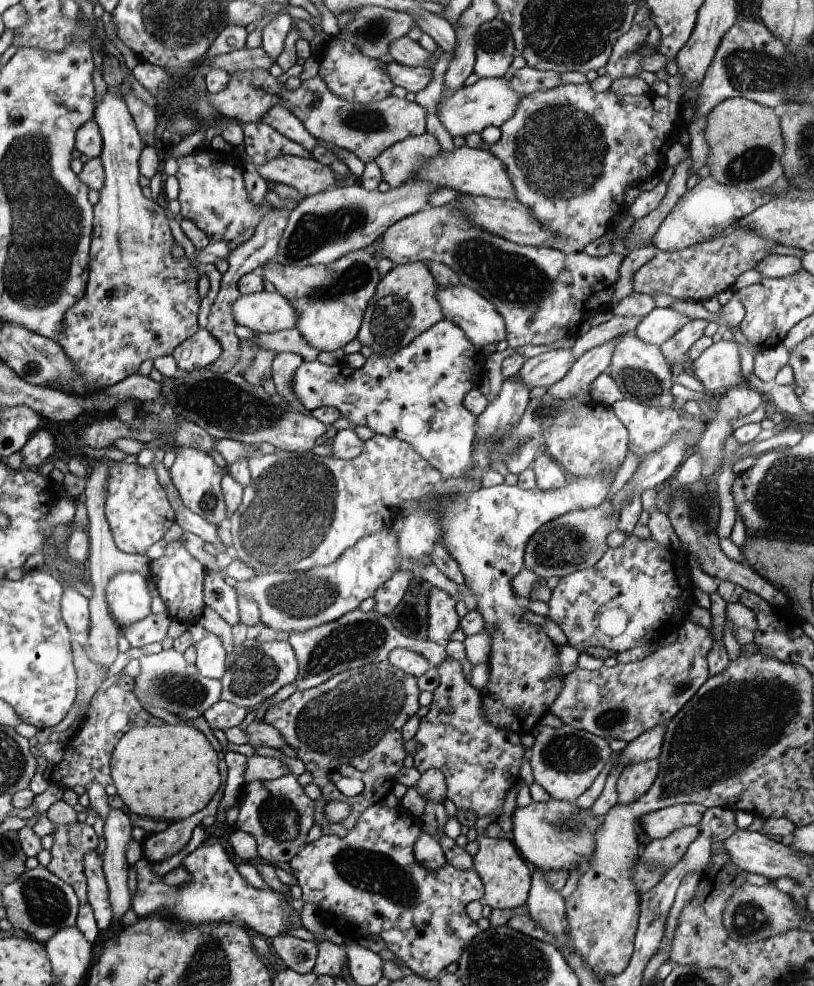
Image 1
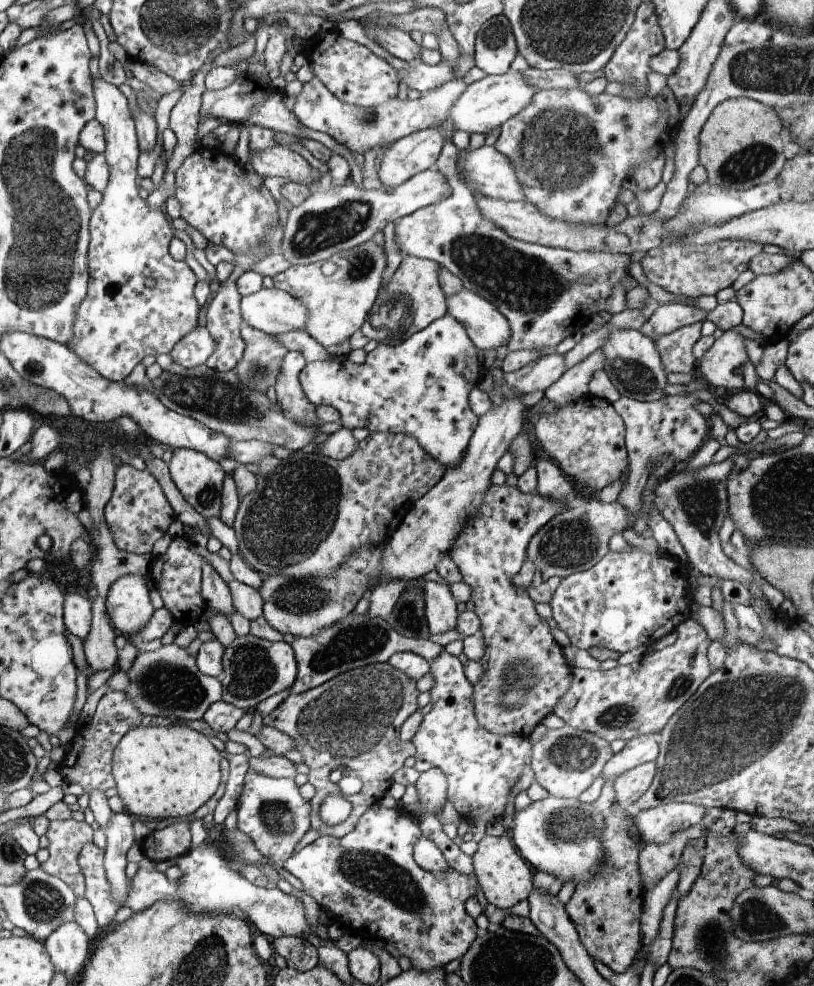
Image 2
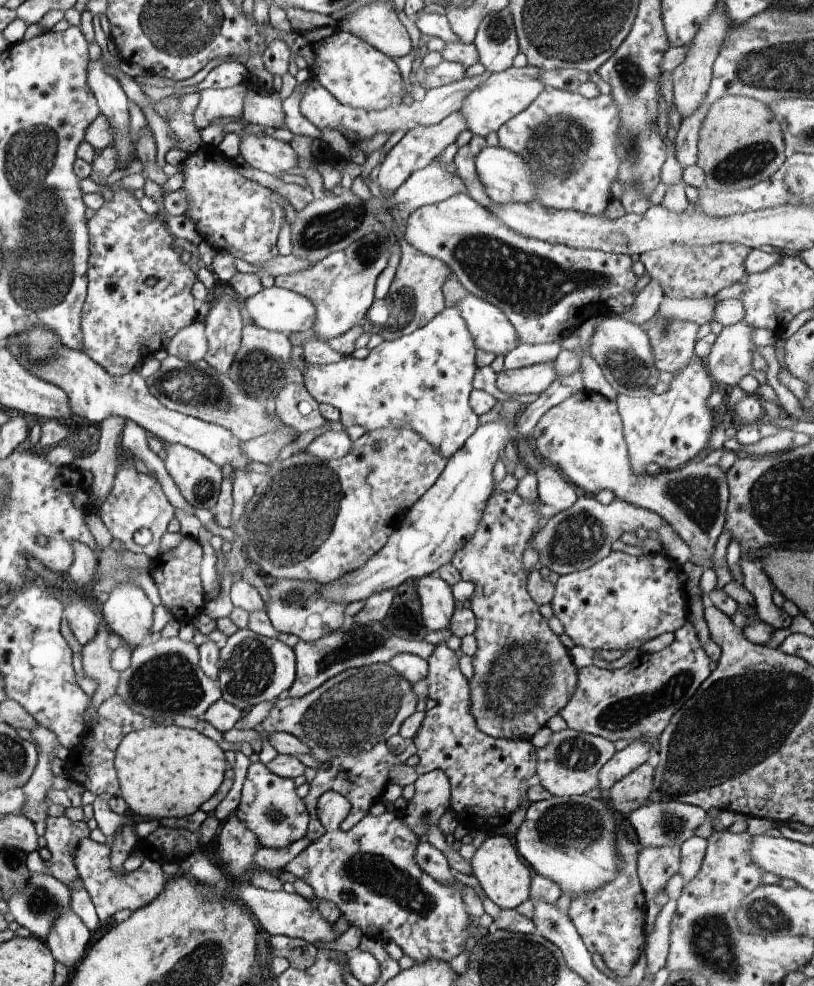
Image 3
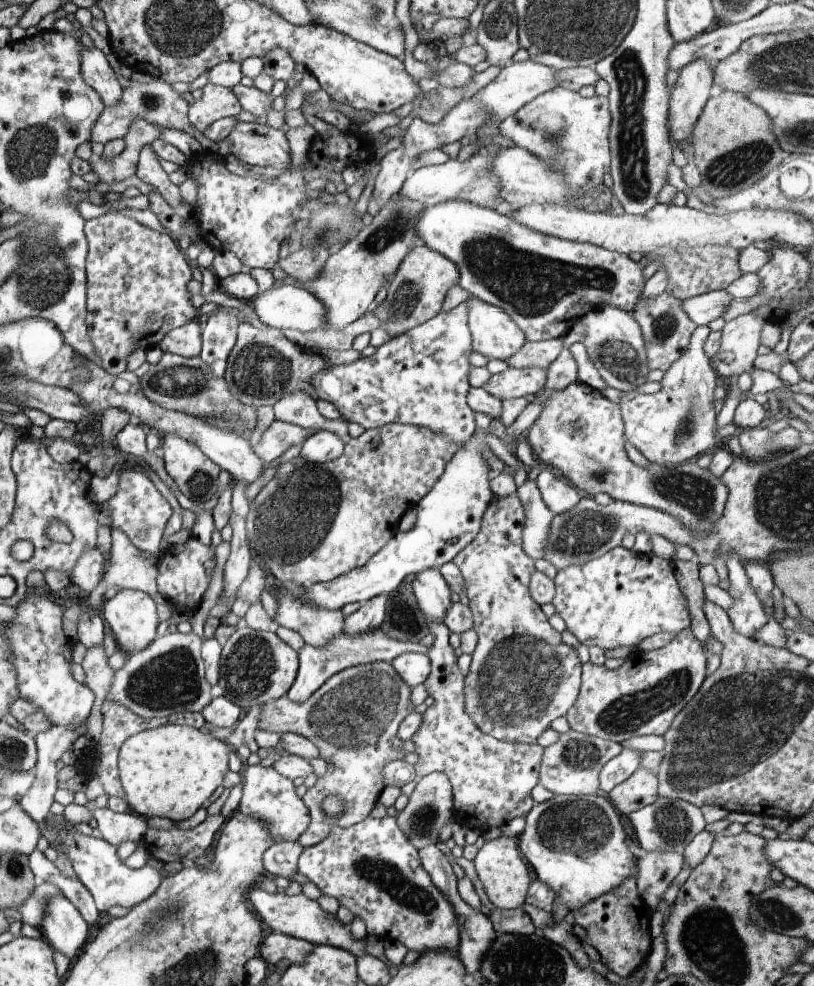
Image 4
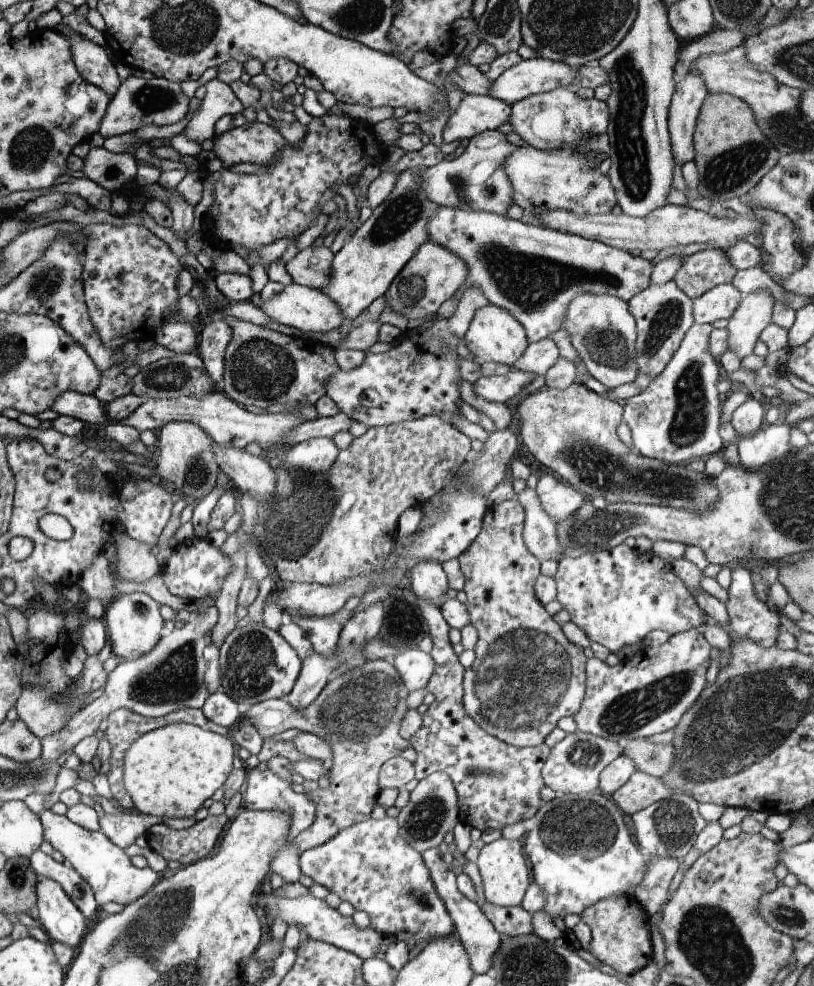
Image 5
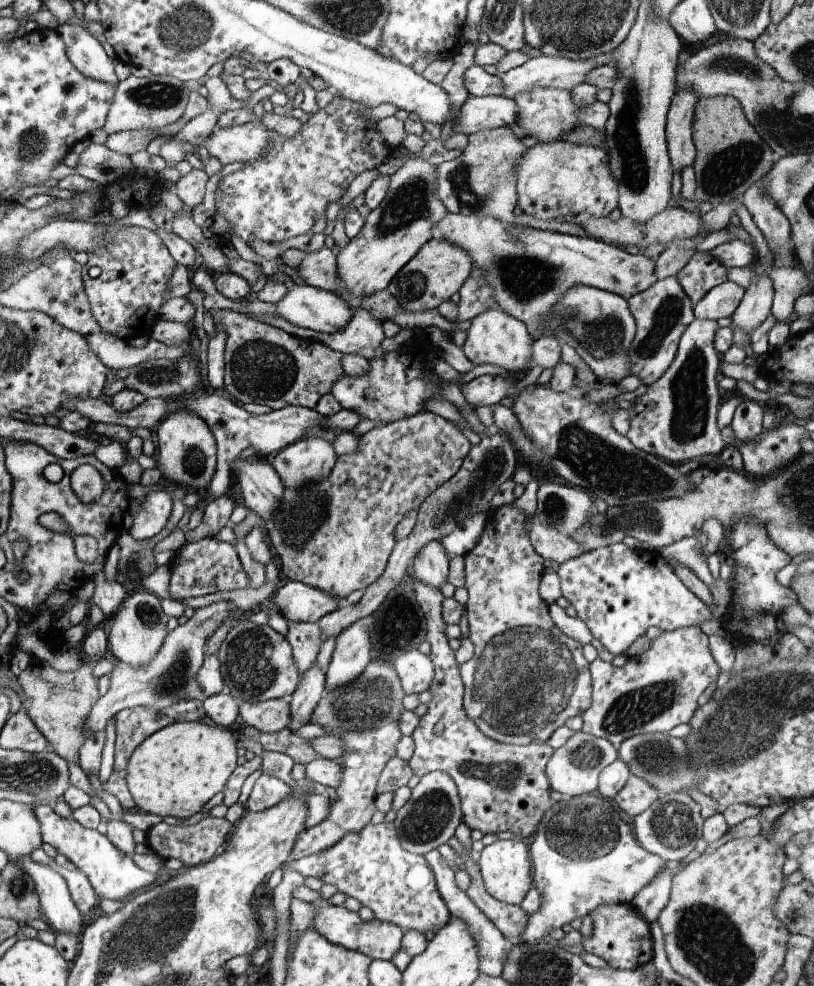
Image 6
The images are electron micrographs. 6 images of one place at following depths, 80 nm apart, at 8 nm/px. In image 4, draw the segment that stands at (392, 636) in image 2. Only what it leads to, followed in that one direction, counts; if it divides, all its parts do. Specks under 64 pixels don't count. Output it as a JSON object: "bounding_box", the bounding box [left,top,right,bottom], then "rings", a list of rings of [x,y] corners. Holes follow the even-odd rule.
{"bounding_box":[285,628,430,702],"rings":[[[381,628],[376,630],[366,630],[362,634],[346,634],[342,632],[338,638],[334,638],[332,642],[326,642],[326,646],[311,646],[304,644],[298,653],[299,668],[294,684],[285,695],[293,702],[304,702],[310,698],[318,688],[324,685],[326,680],[338,674],[342,670],[366,663],[374,662],[391,662],[396,656],[408,652],[418,652],[420,654],[428,654],[430,648],[420,644],[420,642],[400,641],[390,638],[383,632]]]}

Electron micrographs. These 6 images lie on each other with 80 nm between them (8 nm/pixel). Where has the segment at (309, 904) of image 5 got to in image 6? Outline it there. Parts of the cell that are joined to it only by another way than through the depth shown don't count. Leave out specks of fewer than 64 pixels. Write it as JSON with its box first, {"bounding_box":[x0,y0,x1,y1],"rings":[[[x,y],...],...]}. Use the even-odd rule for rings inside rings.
{"bounding_box":[308,898,403,961],"rings":[[[322,898],[316,901],[308,902],[314,909],[319,910],[315,918],[313,917],[314,930],[326,938],[328,942],[342,946],[350,951],[356,951],[364,956],[374,960],[391,961],[392,956],[401,948],[403,938],[402,930],[390,922],[380,922],[373,920],[362,920],[358,912],[350,912],[344,906],[332,906],[327,900]]]}

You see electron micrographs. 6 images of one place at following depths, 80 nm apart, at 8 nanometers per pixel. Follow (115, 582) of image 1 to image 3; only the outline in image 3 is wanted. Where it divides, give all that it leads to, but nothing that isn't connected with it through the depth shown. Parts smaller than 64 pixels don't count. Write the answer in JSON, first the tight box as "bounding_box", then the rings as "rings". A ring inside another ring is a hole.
{"bounding_box":[100,582,154,648],"rings":[[[124,582],[110,592],[100,610],[111,633],[120,636],[122,644],[136,648],[151,636],[154,608],[142,588]]]}

